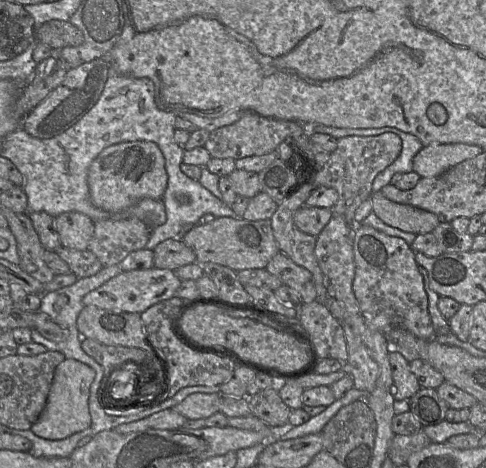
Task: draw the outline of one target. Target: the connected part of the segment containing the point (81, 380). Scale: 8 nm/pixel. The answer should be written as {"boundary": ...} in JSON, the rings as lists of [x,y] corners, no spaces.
{"boundary":[[[65,358],[55,369],[46,406],[30,430],[45,439],[60,440],[88,429],[91,426],[90,388],[95,375],[94,369],[87,364]]]}

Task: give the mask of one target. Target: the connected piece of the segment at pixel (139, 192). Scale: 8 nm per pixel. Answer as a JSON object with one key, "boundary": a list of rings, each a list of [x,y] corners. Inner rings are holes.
{"boundary":[[[151,141],[122,142],[103,149],[88,170],[87,182],[92,203],[112,214],[123,213],[142,199],[160,200],[167,188],[165,159]]]}

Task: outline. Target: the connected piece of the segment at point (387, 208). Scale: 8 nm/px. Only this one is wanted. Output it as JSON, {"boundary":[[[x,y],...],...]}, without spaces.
{"boundary":[[[381,191],[370,196],[373,213],[385,224],[416,235],[432,232],[441,222],[429,211],[387,199]]]}

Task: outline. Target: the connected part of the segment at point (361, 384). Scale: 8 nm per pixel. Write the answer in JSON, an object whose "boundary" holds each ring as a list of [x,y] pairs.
{"boundary":[[[342,325],[342,328],[348,347],[347,372],[353,377],[354,388],[370,394],[376,387],[379,367],[351,328],[348,325]]]}

